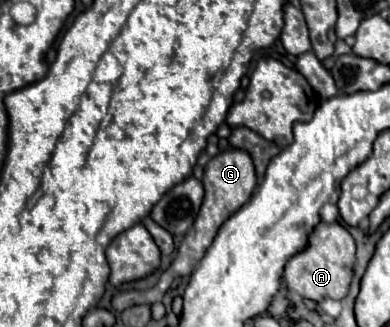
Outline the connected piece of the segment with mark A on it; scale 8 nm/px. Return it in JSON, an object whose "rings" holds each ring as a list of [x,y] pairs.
{"rings":[[[320,222],[310,236],[310,244],[304,252],[296,254],[284,268],[284,282],[290,290],[298,292],[302,298],[310,300],[324,300],[334,298],[342,300],[348,294],[350,280],[352,280],[352,268],[354,268],[354,254],[356,244],[352,234],[340,224],[340,222]]]}

